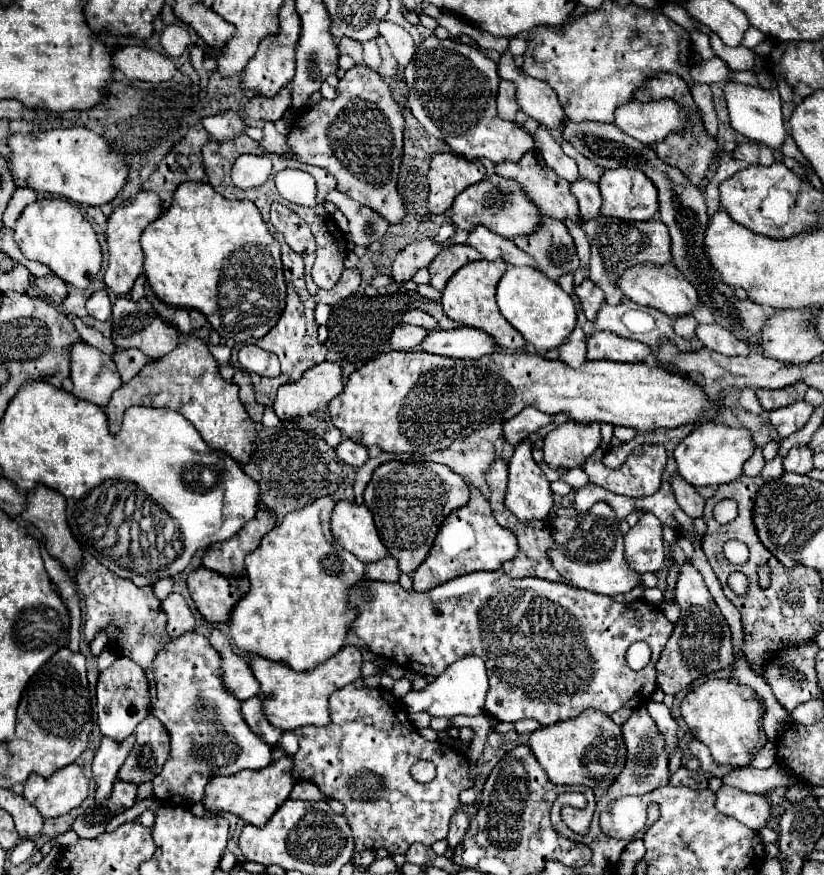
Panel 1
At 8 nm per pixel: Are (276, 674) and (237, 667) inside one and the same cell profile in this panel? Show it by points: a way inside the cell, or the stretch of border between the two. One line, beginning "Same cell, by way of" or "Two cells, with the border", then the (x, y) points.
Two cells, with the border (249, 661), (251, 672), (253, 673), (253, 676), (257, 679), (257, 682), (259, 682), (260, 690), (258, 696)

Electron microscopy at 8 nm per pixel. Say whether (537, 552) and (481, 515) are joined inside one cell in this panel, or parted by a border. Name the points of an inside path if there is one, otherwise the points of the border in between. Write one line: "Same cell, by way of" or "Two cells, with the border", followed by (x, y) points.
Two cells, with the border (488, 499), (493, 516), (499, 523), (499, 526), (506, 528), (517, 537), (517, 554), (515, 554), (513, 559), (503, 562), (502, 569)

